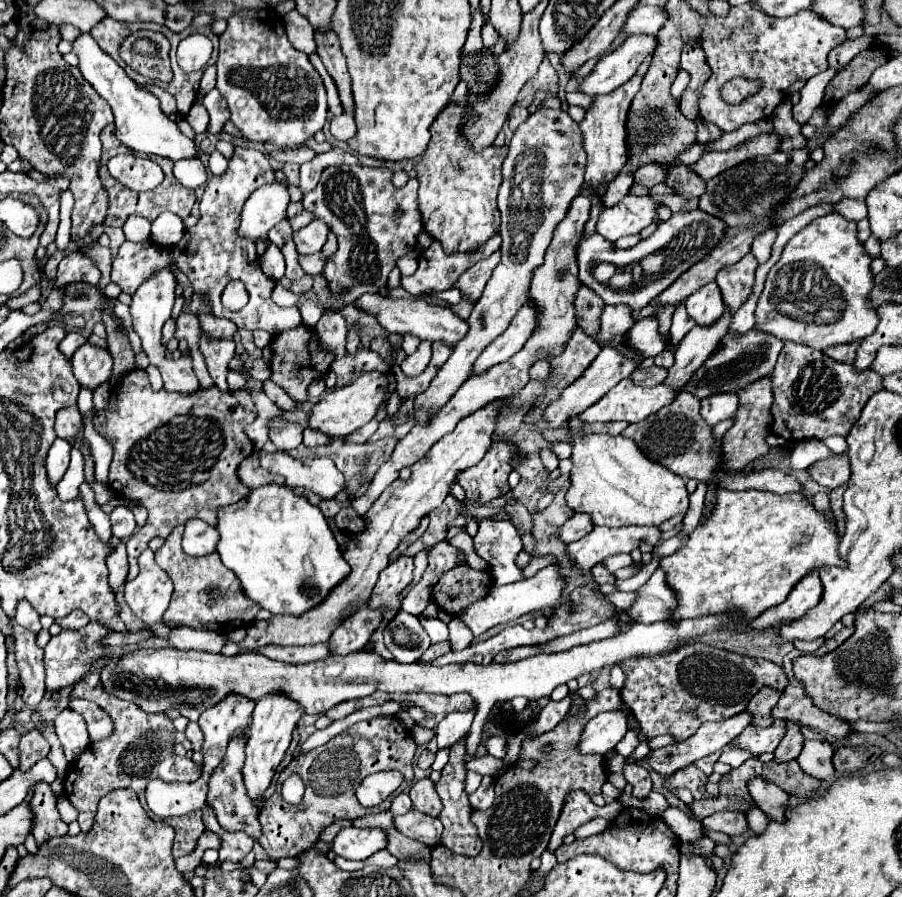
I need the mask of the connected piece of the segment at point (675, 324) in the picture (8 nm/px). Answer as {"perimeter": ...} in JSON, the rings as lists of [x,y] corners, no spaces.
{"perimeter":[[[684,301],[676,305],[676,311],[674,311],[674,321],[672,321],[672,339],[674,339],[674,349],[678,347],[678,339],[682,339],[692,327],[694,327],[694,319],[690,319],[690,315],[686,313],[686,307],[684,307]]]}

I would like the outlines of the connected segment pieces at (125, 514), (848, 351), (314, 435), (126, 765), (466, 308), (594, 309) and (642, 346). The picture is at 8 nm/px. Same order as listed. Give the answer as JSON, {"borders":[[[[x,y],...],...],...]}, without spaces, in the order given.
{"borders":[[[[120,505],[112,511],[110,515],[110,523],[112,523],[112,535],[118,537],[118,539],[124,539],[124,537],[130,537],[134,533],[134,527],[136,527],[136,521],[134,521],[134,513]]],[[[850,343],[850,345],[838,345],[838,347],[828,347],[824,353],[838,361],[838,363],[852,363],[854,361],[854,355],[856,355],[856,349],[858,349],[858,343]]],[[[305,428],[303,431],[303,444],[308,447],[318,447],[318,445],[330,445],[330,438],[318,431]]],[[[90,671],[84,679],[80,679],[70,693],[70,699],[80,697],[98,703],[112,719],[114,719],[114,733],[110,739],[104,739],[100,743],[90,743],[90,747],[76,759],[76,763],[68,765],[64,789],[72,805],[78,809],[78,823],[82,831],[90,831],[96,815],[98,801],[120,787],[134,789],[140,797],[140,803],[146,805],[144,791],[148,781],[162,779],[162,781],[196,781],[200,777],[201,764],[194,763],[186,757],[182,757],[182,765],[176,763],[174,755],[174,725],[172,721],[160,713],[160,715],[148,715],[142,709],[138,709],[130,701],[114,699],[102,691],[102,683],[98,679],[98,671]]],[[[462,299],[458,304],[452,304],[451,310],[461,319],[467,320],[474,307],[472,301]]],[[[580,285],[578,293],[576,293],[576,301],[574,301],[574,309],[576,309],[576,321],[582,327],[582,331],[592,337],[594,341],[598,339],[598,329],[600,329],[600,315],[604,309],[604,301],[600,295],[596,295],[590,287]]],[[[654,317],[636,321],[626,335],[630,335],[630,347],[638,347],[644,359],[656,357],[660,351],[666,349],[662,335],[658,335],[658,323],[654,323]]]]}

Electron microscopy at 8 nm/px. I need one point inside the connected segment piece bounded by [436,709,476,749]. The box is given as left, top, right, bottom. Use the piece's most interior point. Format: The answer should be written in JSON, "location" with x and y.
{"location":[452,727]}

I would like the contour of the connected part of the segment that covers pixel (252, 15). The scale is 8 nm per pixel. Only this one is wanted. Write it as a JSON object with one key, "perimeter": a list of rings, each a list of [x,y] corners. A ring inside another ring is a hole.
{"perimeter":[[[274,9],[236,11],[228,19],[226,31],[220,35],[220,57],[216,67],[218,67],[216,89],[228,101],[232,123],[242,131],[244,139],[272,143],[278,149],[294,149],[324,127],[328,113],[324,83],[318,71],[312,67],[308,55],[296,51],[290,45],[284,21]]]}

